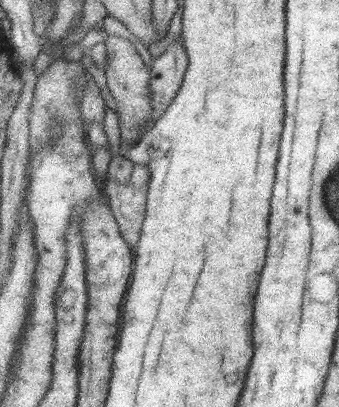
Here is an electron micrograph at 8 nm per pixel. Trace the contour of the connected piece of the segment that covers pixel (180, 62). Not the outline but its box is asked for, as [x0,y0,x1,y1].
[150,37,188,122]

